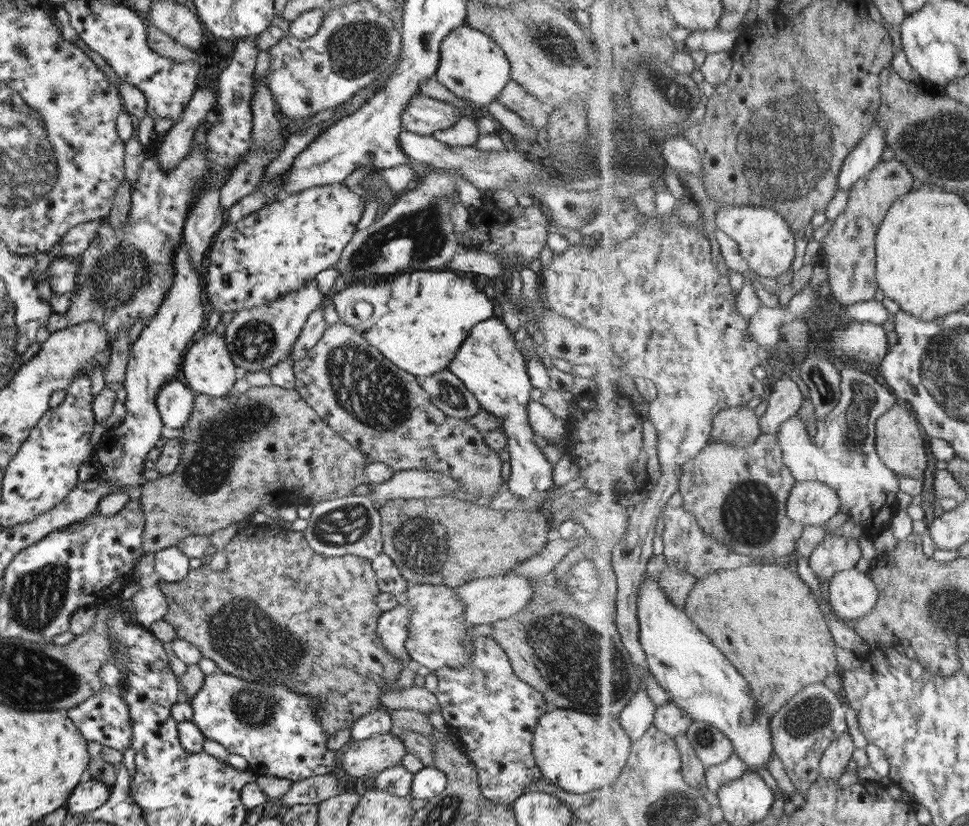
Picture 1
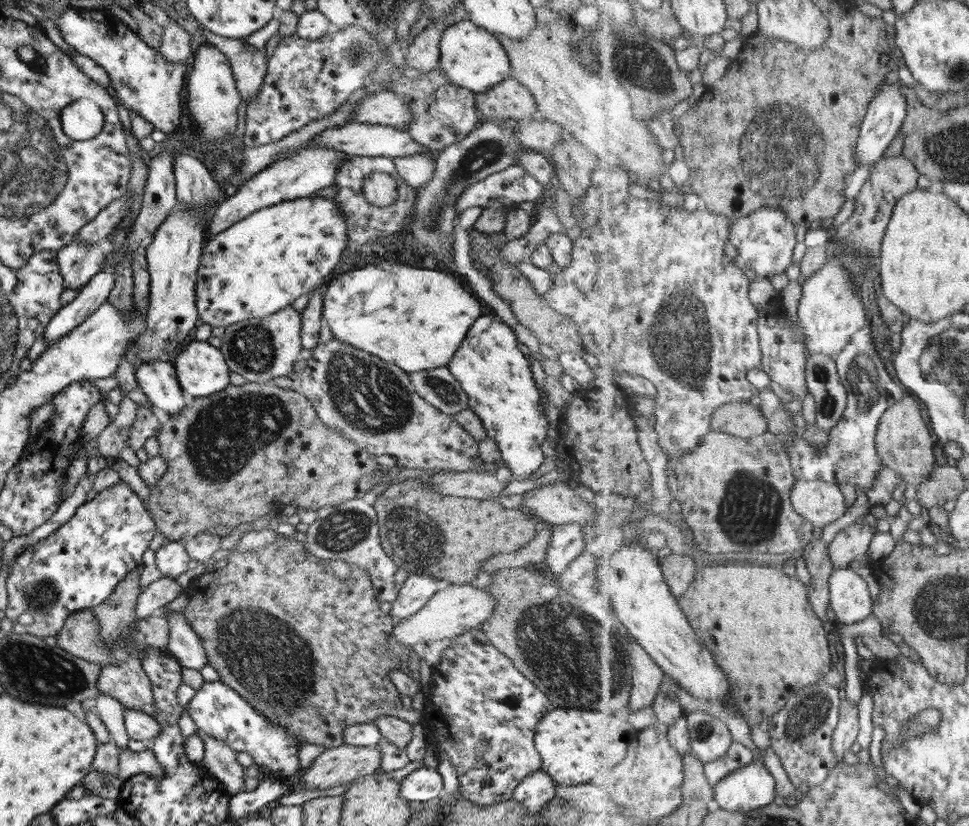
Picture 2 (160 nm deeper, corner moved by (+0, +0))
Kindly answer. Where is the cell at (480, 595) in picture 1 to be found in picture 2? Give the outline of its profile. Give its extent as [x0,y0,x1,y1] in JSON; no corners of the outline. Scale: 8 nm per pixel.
[388,583,494,646]

